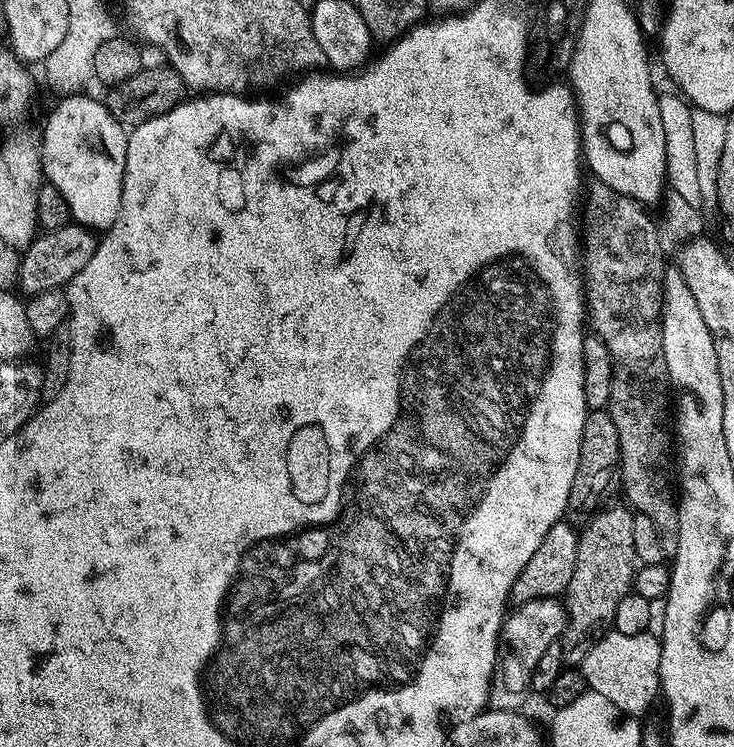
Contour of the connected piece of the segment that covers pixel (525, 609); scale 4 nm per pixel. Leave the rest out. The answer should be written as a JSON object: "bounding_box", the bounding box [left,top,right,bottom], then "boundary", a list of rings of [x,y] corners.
{"bounding_box":[488,599,568,712],"boundary":[[[559,599],[535,600],[513,607],[507,613],[502,629],[502,643],[498,649],[496,673],[488,695],[489,705],[498,712],[514,712],[523,709],[532,692],[534,666],[542,659],[542,653],[557,643],[564,635],[568,613]]]}

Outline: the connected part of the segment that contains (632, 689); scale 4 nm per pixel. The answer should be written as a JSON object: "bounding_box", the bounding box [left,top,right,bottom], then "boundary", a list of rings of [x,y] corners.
{"bounding_box":[580,629,661,717],"boundary":[[[609,629],[601,636],[583,659],[580,671],[587,689],[607,698],[630,716],[641,717],[659,695],[661,646],[660,639],[651,633],[626,635]]]}

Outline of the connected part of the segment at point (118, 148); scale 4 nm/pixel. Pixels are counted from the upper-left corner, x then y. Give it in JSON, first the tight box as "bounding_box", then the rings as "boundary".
{"bounding_box":[38,94,128,230],"boundary":[[[68,94],[63,97],[64,100],[52,113],[48,116],[48,121],[44,124],[44,141],[38,144],[40,154],[40,165],[43,168],[43,179],[49,184],[53,184],[62,194],[62,198],[66,198],[68,209],[72,215],[72,220],[79,224],[80,227],[89,230],[107,230],[114,226],[114,218],[118,218],[118,210],[120,203],[124,197],[124,171],[126,170],[126,150],[128,149],[128,132],[125,125],[119,124],[110,114],[107,103],[95,100],[92,96],[84,96],[85,94]]]}

